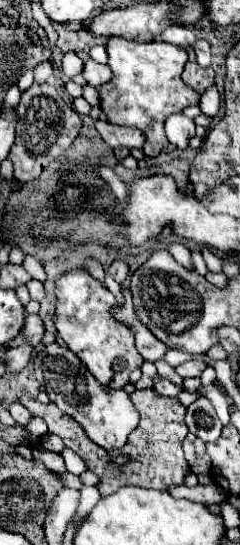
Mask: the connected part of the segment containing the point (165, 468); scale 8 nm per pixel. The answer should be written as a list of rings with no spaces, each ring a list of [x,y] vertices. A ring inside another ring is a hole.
[[[142,389],[142,391],[134,391],[130,393],[130,401],[134,403],[134,407],[140,413],[140,425],[138,429],[128,437],[128,443],[116,451],[122,455],[130,455],[132,463],[116,467],[114,463],[110,463],[108,453],[98,447],[96,443],[92,443],[88,439],[88,435],[84,433],[84,429],[66,413],[62,413],[56,405],[48,403],[42,405],[38,399],[34,397],[20,397],[20,403],[32,413],[42,417],[48,423],[48,431],[56,433],[58,437],[62,437],[62,441],[66,443],[66,447],[74,449],[86,463],[86,467],[96,473],[100,477],[100,483],[96,485],[102,497],[108,497],[112,493],[116,493],[120,487],[124,485],[138,485],[138,487],[150,487],[150,489],[168,489],[174,485],[184,485],[186,475],[190,473],[190,465],[184,459],[184,451],[182,451],[182,443],[184,437],[188,433],[188,427],[184,423],[184,413],[186,407],[180,403],[178,397],[166,397],[160,395],[156,389]],[[140,433],[148,433],[148,439],[144,439]]]

